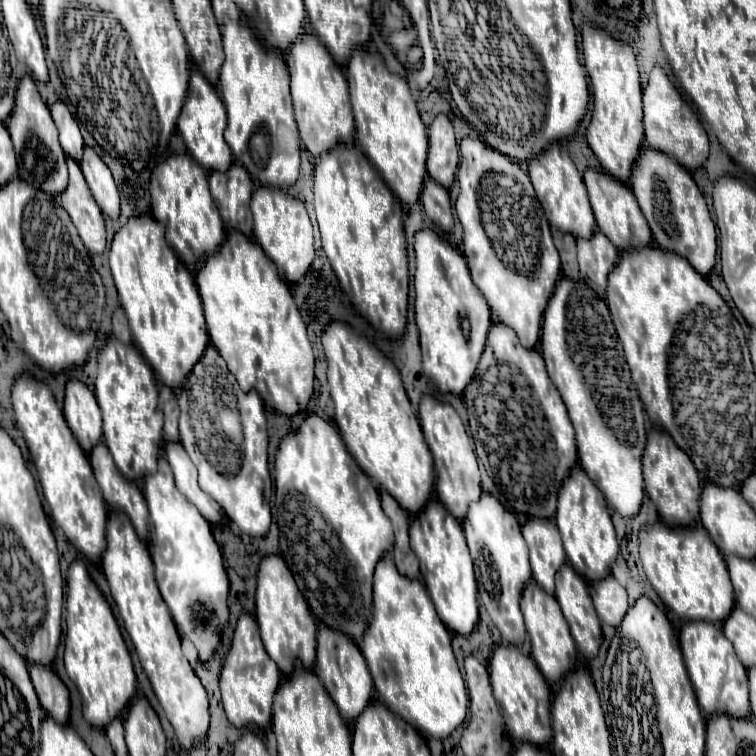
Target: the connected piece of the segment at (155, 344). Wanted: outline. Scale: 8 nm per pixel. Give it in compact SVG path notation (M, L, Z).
M152 215L130 219L112 239L110 267L120 305L128 315L134 345L158 379L168 387L180 387L200 361L210 337L194 279L166 243L164 225Z

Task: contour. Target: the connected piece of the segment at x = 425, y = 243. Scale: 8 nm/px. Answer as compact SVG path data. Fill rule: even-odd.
M434 229L418 231L414 249L416 249L414 310L415 322L420 333L424 373L438 385L438 389L450 389L452 393L460 395L472 381L472 375L480 361L478 359L480 349L476 349L474 357L470 353L472 349L466 337L462 335L458 319L460 299L452 289L452 279L470 279L470 271L464 261L464 255L446 239L442 239Z

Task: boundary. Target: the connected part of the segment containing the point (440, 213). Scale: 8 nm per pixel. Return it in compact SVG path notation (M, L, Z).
M426 177L424 185L422 185L420 199L424 203L426 215L436 225L440 225L444 231L450 231L452 225L454 225L454 217L452 217L452 207L450 207L448 191L440 183L436 183L432 177Z

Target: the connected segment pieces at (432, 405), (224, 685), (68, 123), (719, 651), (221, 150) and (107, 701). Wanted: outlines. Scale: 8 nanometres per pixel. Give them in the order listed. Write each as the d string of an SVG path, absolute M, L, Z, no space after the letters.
M424 395L420 401L420 425L424 431L424 439L434 457L434 471L436 471L436 491L440 501L446 509L458 519L464 519L468 505L480 497L480 471L478 459L474 453L472 437L466 433L462 419L458 417L456 409L448 403L436 401L432 395Z
M242 613L238 617L238 625L234 629L230 649L224 655L222 673L220 673L222 703L230 723L236 727L244 727L248 723L256 723L258 727L268 727L272 721L272 697L278 689L278 683L280 683L280 669L264 649L260 627L254 615Z
M56 101L56 103L50 107L50 113L52 113L52 119L54 119L58 131L60 131L62 149L66 151L66 155L70 155L70 157L74 157L76 161L80 161L82 149L84 149L84 141L82 141L78 123L74 121L72 113L68 111L68 107L66 107L62 101Z
M690 621L680 631L680 647L702 711L706 715L728 713L730 717L746 717L750 711L746 669L722 629L710 621Z
M194 67L192 75L190 75L188 97L186 97L184 109L182 109L180 119L178 119L178 131L180 131L180 135L182 135L182 139L184 139L186 147L188 147L188 151L192 153L192 157L204 169L228 171L228 167L232 165L232 151L228 149L228 143L224 139L226 125L228 125L228 115L226 115L224 101L216 93L214 85Z
M74 561L70 565L66 583L66 673L76 683L82 695L86 721L94 727L106 727L112 717L124 713L128 701L136 691L136 673L132 657L106 597L96 587L82 561Z

